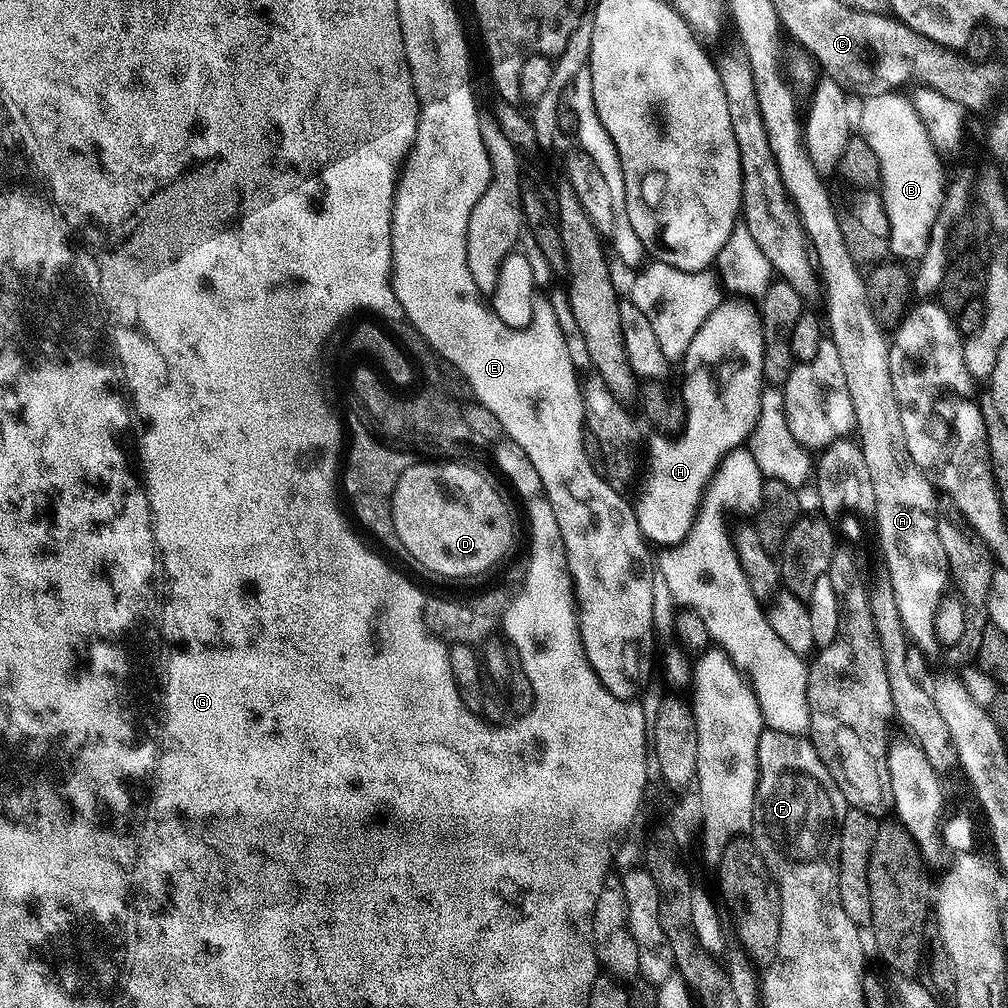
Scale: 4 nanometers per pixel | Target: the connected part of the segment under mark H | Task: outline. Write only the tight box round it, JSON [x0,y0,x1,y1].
[634,298,765,549]

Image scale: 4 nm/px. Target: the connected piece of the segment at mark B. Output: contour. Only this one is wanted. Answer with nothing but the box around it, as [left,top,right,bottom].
[858,91,946,262]

